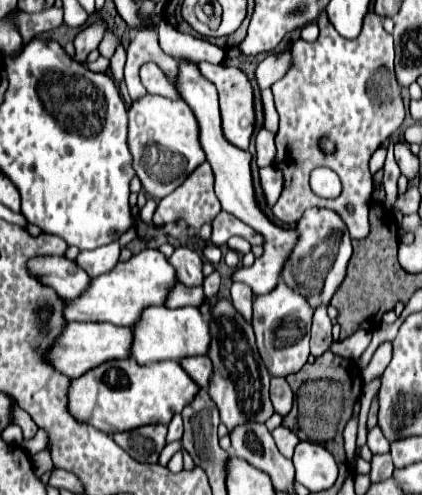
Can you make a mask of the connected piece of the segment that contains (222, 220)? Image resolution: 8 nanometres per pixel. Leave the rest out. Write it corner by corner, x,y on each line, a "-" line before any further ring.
221,211
221,213
215,217
215,221
213,221
211,241
213,241
215,245
225,245
227,239
233,237
233,235
245,237
251,245
263,245
263,237
261,237
257,231
253,231
249,225
243,225
237,217

